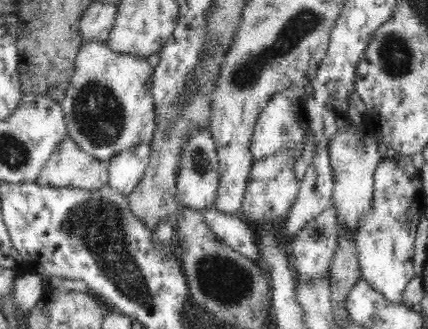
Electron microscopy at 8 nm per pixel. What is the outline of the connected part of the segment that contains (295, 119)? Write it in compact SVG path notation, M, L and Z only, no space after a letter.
M291 86L291 88L274 94L267 106L264 106L259 113L251 137L250 149L254 159L262 159L281 149L291 149L295 160L302 155L304 134L306 128L309 127L308 116L303 104L305 93L303 86Z

